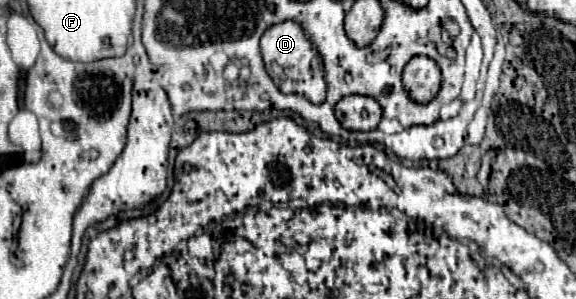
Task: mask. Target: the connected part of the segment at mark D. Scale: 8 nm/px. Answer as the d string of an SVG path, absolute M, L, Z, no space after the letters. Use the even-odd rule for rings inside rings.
M285 20L281 24L269 26L265 30L265 34L261 36L261 54L263 54L263 62L265 62L265 68L267 68L269 76L279 86L281 92L301 94L307 100L311 100L313 104L321 104L325 100L325 68L323 68L323 60L321 60L321 54L315 48L315 44L307 38L301 24L297 24L293 20ZM277 66L283 70L285 80L279 78L279 74L275 70Z

